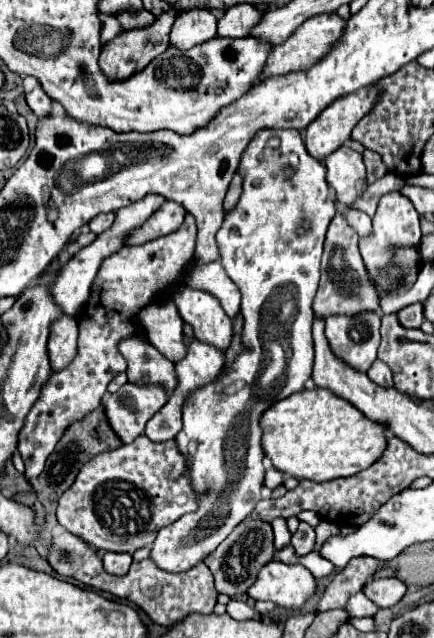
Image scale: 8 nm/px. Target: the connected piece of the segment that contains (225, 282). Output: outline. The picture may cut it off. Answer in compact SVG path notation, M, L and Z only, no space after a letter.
M220 263L194 267L188 275L186 285L214 295L222 303L224 311L230 311L230 319L240 311L240 291L232 283L232 279L224 273L224 267Z

